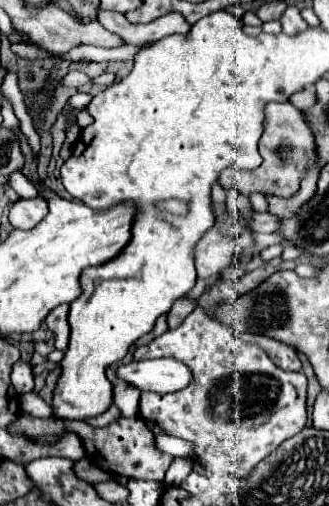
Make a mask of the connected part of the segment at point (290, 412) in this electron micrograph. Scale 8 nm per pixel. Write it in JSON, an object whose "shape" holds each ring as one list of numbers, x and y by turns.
{"shape":[[195,307,189,317,175,329,167,329,163,335,155,337,149,345,137,347,135,359,155,359,155,357,179,357,193,371,193,383,187,389,159,395,153,391,143,391,139,401,141,417,161,425,169,435,191,439,195,443,195,459,205,467,219,463,227,473,237,477,247,477,249,471,267,455,271,455,285,439,297,435,305,427,307,409,308,380,303,373,287,373,279,369,257,345,243,343,231,329,223,323,211,319,205,309]]}

